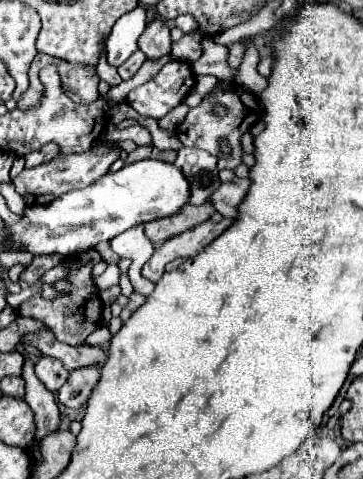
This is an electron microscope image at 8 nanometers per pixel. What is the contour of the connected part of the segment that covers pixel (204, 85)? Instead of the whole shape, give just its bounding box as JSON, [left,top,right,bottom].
[195,75,219,95]

